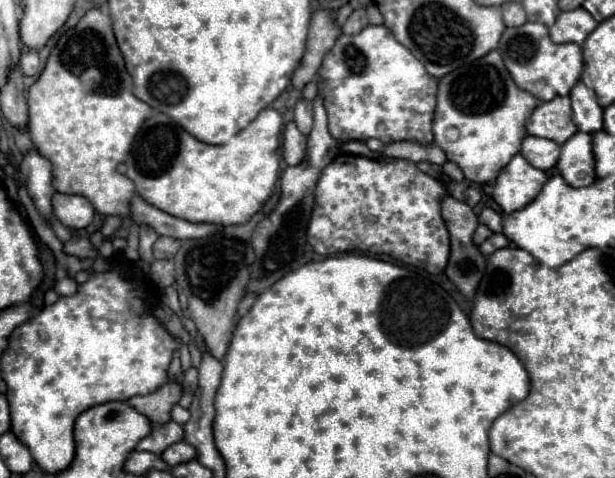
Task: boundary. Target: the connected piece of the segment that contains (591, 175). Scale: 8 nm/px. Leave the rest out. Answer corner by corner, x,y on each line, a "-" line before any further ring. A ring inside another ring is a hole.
577,132
561,148
557,170
569,186
589,186
595,182
595,160
591,134

